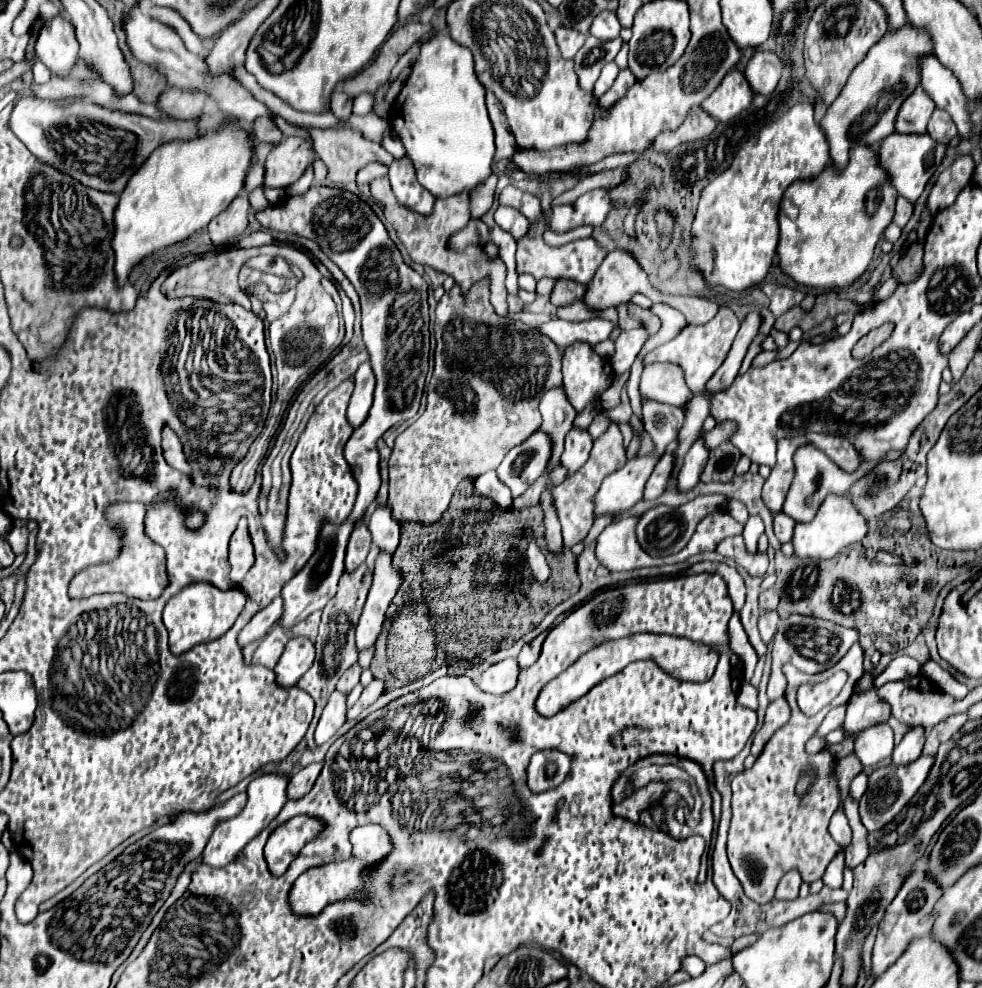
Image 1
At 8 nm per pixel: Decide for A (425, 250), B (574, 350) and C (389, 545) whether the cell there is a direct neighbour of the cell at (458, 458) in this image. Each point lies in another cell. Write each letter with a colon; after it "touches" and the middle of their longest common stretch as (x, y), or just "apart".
A: touches (489, 292)
B: touches (560, 368)
C: touches (391, 514)

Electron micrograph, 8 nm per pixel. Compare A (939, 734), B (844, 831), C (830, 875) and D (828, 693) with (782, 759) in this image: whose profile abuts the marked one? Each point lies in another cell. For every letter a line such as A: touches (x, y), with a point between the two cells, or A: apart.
A: apart
B: touches (830, 832)
C: touches (830, 861)
D: touches (821, 707)

